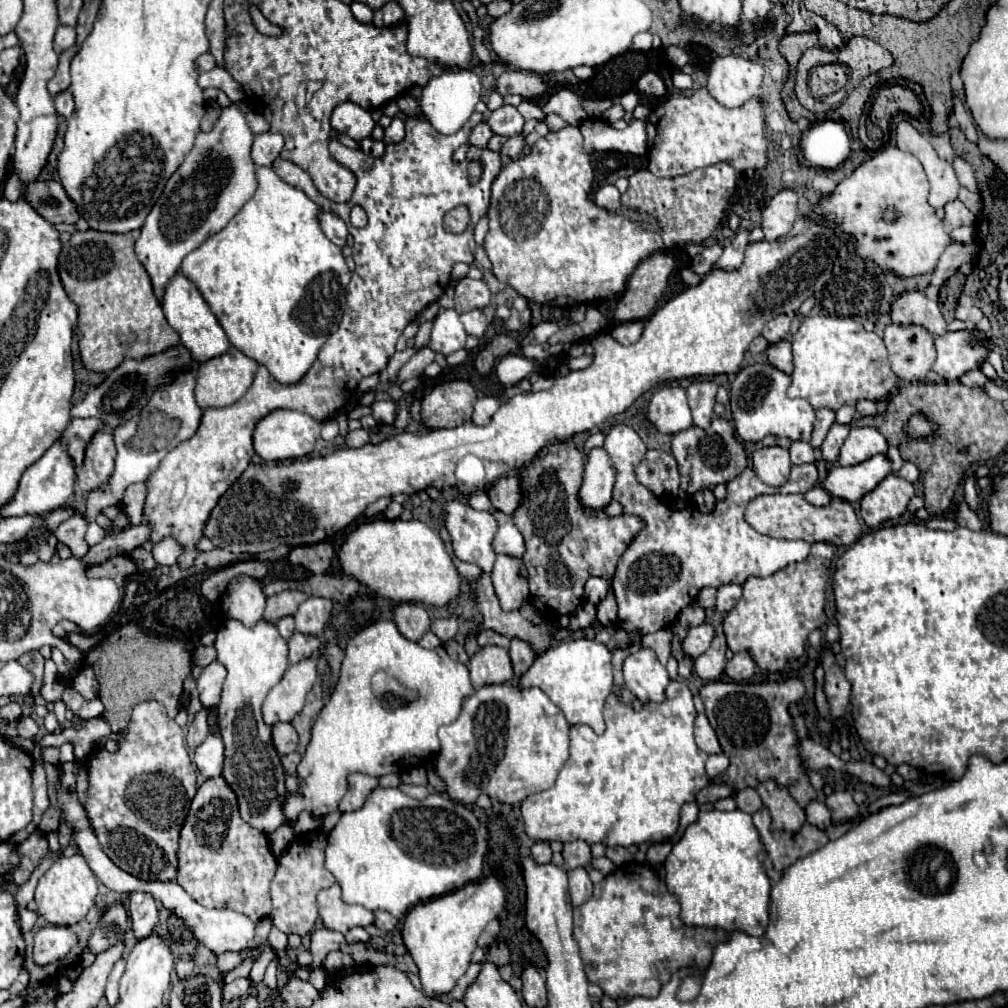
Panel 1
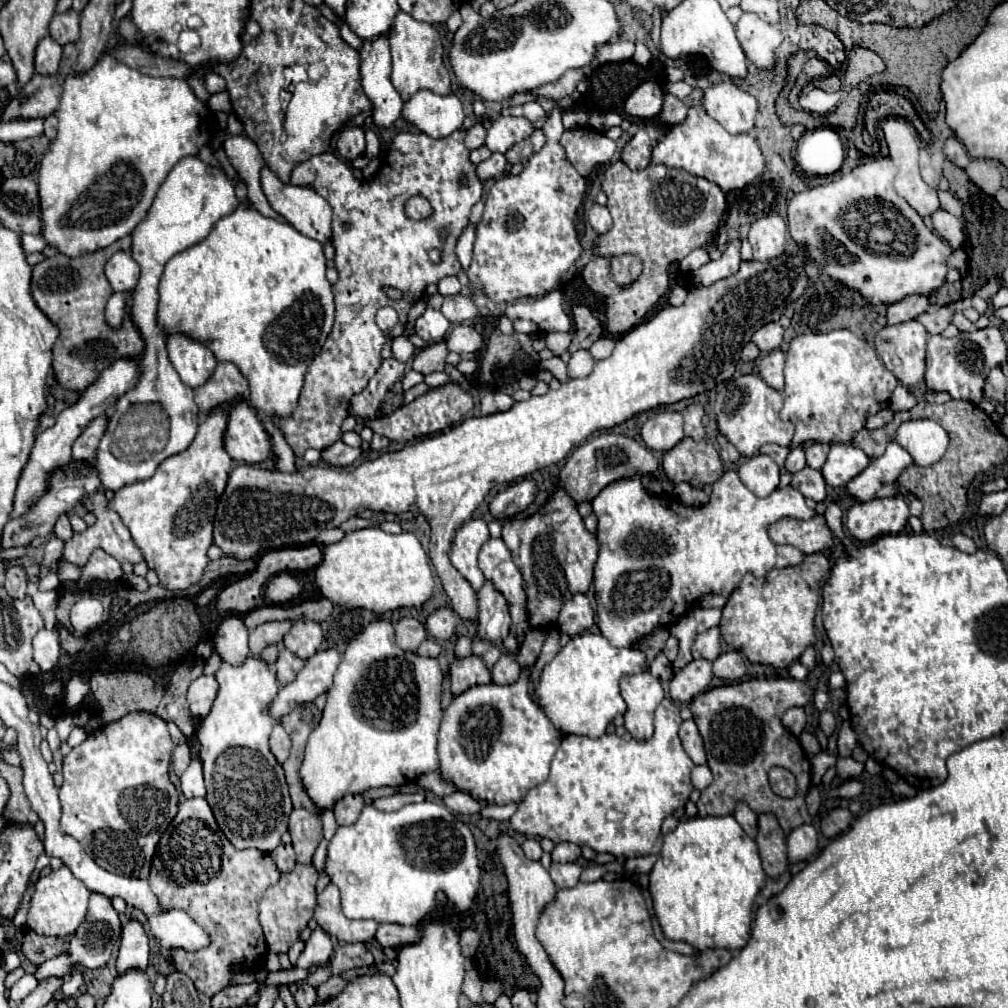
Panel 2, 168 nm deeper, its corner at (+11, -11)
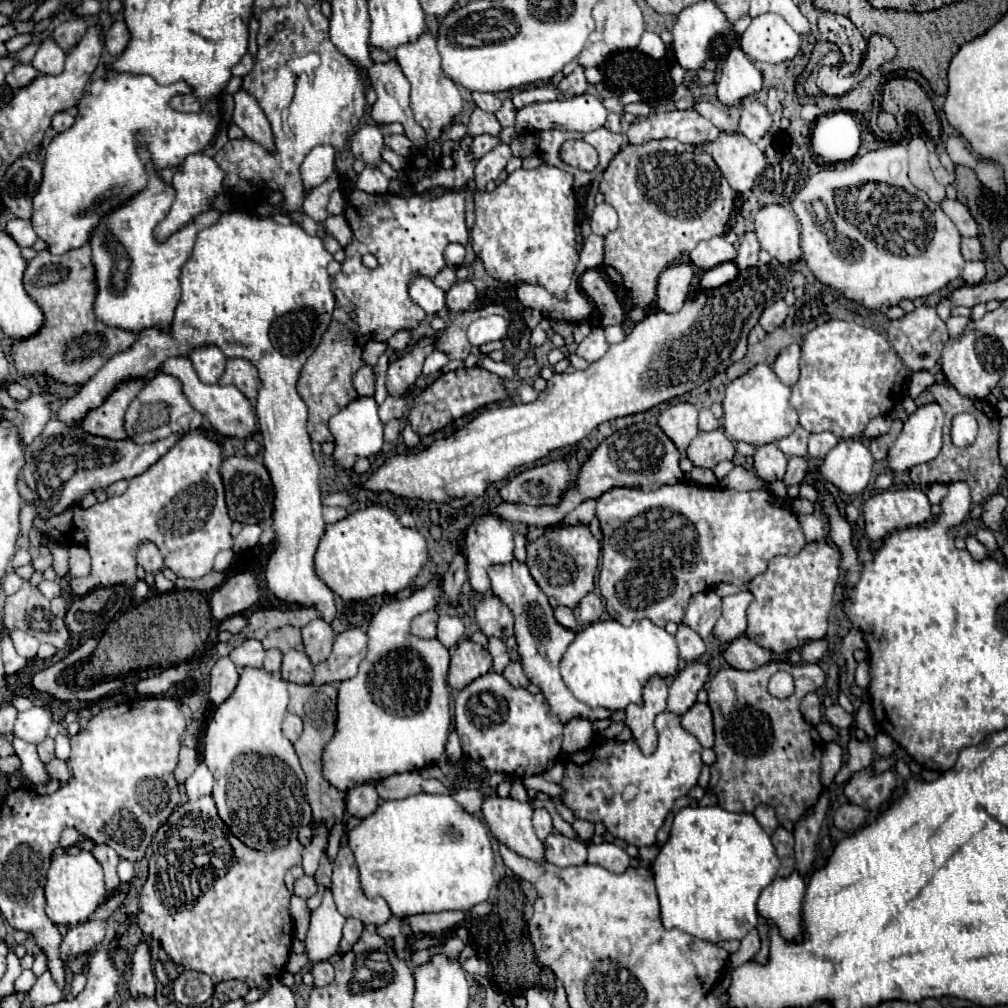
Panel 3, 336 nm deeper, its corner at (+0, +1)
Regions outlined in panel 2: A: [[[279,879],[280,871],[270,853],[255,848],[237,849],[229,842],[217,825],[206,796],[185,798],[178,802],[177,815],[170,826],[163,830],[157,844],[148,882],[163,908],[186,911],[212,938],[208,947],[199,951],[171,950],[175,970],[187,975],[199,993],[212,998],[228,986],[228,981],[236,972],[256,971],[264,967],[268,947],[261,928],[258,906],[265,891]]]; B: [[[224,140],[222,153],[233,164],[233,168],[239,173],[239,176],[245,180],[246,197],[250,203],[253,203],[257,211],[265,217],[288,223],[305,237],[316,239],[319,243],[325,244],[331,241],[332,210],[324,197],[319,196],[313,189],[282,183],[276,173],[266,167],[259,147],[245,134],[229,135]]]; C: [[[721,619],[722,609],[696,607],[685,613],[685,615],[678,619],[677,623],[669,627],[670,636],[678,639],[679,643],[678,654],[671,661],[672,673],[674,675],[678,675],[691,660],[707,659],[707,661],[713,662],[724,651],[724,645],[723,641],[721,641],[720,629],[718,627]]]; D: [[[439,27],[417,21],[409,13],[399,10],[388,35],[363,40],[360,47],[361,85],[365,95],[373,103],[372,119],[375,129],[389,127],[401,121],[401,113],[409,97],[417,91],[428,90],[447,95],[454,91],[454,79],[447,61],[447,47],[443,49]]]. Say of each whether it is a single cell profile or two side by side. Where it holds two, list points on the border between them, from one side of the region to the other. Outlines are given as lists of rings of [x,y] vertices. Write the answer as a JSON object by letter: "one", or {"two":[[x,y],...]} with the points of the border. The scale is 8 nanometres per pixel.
{"A":"one","B":{"two":[[265,166],[260,170],[261,189],[268,200],[268,204],[286,221]]},"C":{"two":[[717,627],[707,628],[694,639],[690,646],[692,659]]},"D":{"two":[[387,35],[391,58],[389,78],[403,102]]}}

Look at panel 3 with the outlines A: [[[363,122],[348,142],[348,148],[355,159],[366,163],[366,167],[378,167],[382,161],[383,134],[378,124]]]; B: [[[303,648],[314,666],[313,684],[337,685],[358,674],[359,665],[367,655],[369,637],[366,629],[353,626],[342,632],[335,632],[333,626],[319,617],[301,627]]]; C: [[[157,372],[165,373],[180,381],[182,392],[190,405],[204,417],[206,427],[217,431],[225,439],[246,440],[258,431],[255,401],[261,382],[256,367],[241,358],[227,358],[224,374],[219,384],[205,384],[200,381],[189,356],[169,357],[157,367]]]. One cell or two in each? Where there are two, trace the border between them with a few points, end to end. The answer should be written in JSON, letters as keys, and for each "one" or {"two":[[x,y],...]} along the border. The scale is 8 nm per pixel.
{"A":"one","B":{"two":[[336,633],[327,658],[314,666]]},"C":{"two":[[218,384],[234,385],[254,404]]}}

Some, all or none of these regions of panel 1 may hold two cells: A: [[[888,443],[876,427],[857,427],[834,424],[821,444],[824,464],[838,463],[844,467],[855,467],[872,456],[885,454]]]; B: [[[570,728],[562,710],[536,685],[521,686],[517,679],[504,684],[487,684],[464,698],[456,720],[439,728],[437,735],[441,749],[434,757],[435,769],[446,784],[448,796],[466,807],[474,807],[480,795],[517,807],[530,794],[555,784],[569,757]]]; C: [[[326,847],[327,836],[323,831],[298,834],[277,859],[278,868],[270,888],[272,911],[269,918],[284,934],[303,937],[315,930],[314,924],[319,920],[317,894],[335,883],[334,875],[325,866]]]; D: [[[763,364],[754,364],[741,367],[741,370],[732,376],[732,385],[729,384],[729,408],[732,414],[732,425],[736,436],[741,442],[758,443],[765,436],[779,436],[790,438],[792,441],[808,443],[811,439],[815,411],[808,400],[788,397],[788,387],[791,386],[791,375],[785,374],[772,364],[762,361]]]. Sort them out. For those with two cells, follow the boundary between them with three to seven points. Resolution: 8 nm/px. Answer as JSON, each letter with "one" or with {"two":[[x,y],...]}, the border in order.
{"A":{"two":[[852,425],[839,448],[837,462]]},"B":"one","C":"one","D":"one"}

